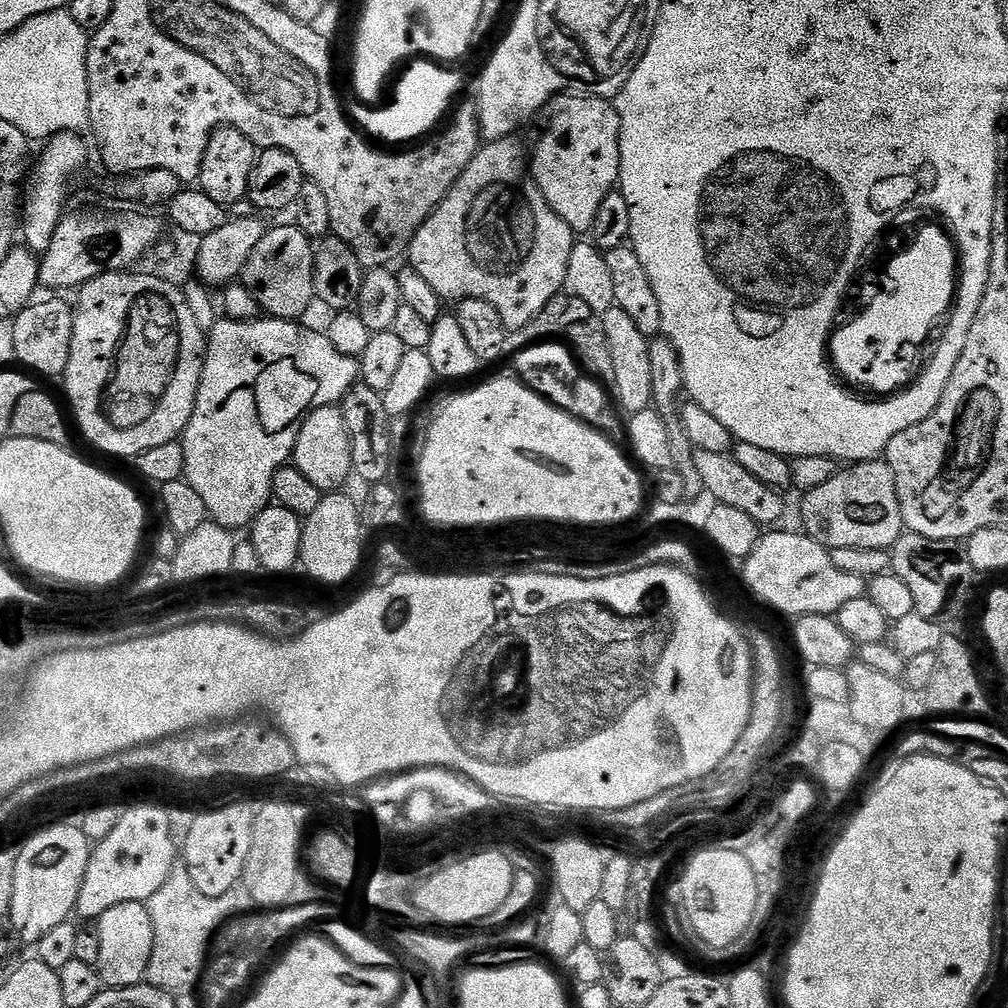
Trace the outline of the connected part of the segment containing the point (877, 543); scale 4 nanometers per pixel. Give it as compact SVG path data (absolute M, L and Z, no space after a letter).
M883 460L856 462L833 471L832 476L818 490L803 493L800 504L800 520L804 523L803 531L829 550L845 548L846 550L888 550L896 539L905 531L902 510L894 486L894 474Z

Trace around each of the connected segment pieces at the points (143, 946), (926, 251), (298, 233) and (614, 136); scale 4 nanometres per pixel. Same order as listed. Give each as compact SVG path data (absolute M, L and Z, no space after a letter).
M122 902L122 906L113 906L102 914L94 931L99 940L97 972L100 973L100 983L104 988L130 987L141 983L148 975L150 954L154 950L154 926L150 922L147 903Z
M936 228L917 231L913 236L912 245L901 247L896 264L892 264L896 296L880 300L868 316L860 316L852 328L844 328L844 332L836 336L836 349L831 352L830 360L839 379L853 389L865 388L868 394L892 394L903 389L913 379L912 367L920 347L929 343L924 336L928 324L932 324L932 320L944 312L944 304L948 304L948 292L952 292L952 252L948 252L948 240L944 240Z
M291 223L281 228L269 227L262 242L254 246L242 273L242 283L252 291L260 304L261 313L278 320L293 322L314 304L314 244L306 234Z
M565 94L553 99L552 103L549 104L546 109L546 115L543 117L543 120L544 129L541 130L540 137L536 140L536 149L534 149L533 152L531 149L530 152L530 175L532 179L536 181L536 187L540 189L545 202L554 209L558 214L558 218L562 218L562 222L566 222L566 226L572 228L573 233L591 233L592 227L594 226L594 217L598 214L598 206L602 206L605 198L607 198L620 183L620 116L616 113L616 105L604 98Z

